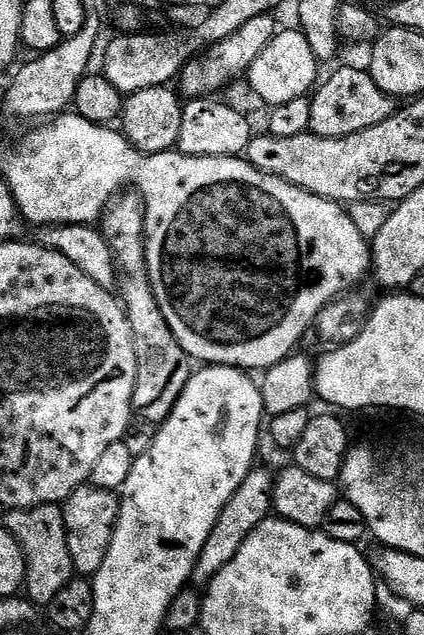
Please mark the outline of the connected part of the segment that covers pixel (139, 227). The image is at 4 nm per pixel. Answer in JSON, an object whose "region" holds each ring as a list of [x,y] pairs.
{"region":[[[118,193],[105,207],[99,219],[99,229],[105,237],[113,261],[113,275],[117,278],[115,293],[121,305],[125,307],[125,315],[129,317],[131,336],[135,344],[137,375],[133,412],[138,419],[146,418],[149,422],[160,424],[175,408],[183,388],[189,382],[190,374],[194,373],[195,366],[188,352],[171,332],[153,291],[145,255],[144,201],[140,193],[125,193]]]}

